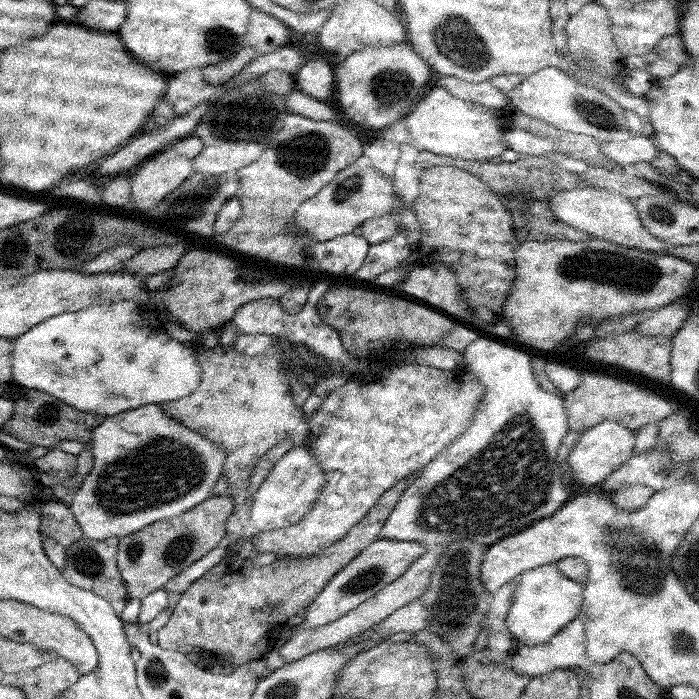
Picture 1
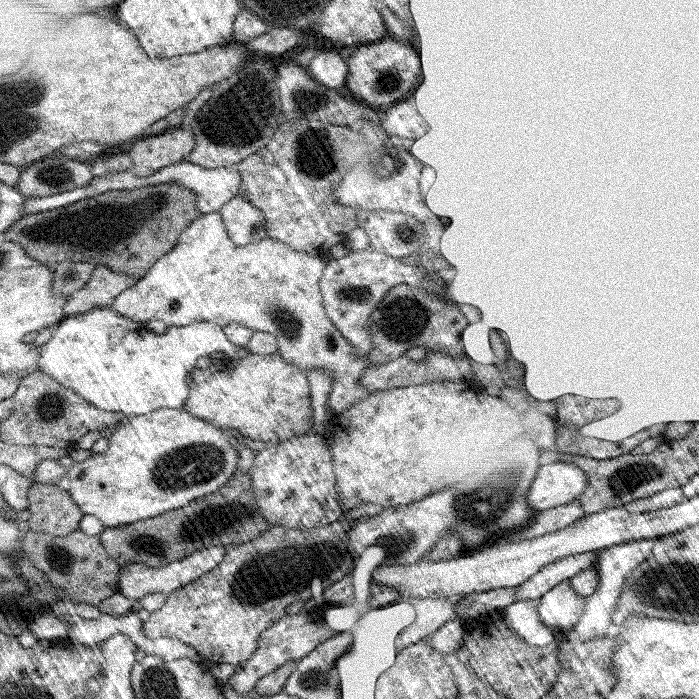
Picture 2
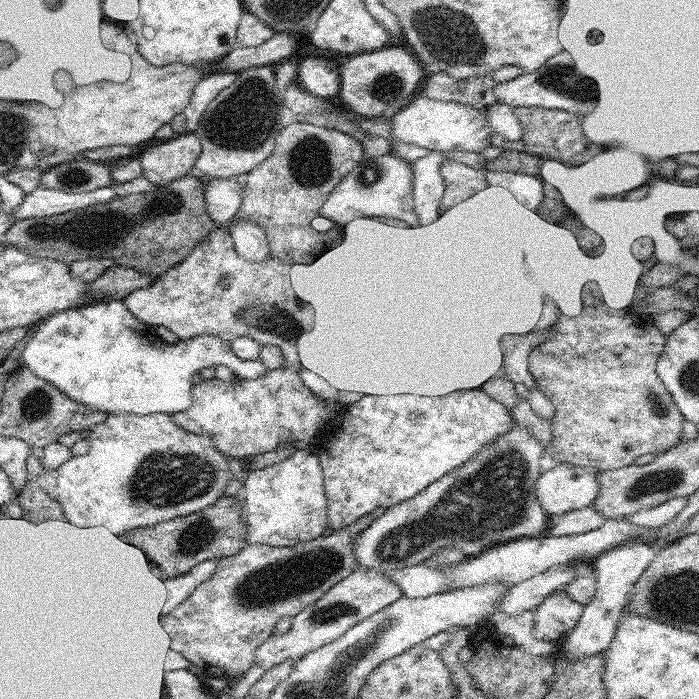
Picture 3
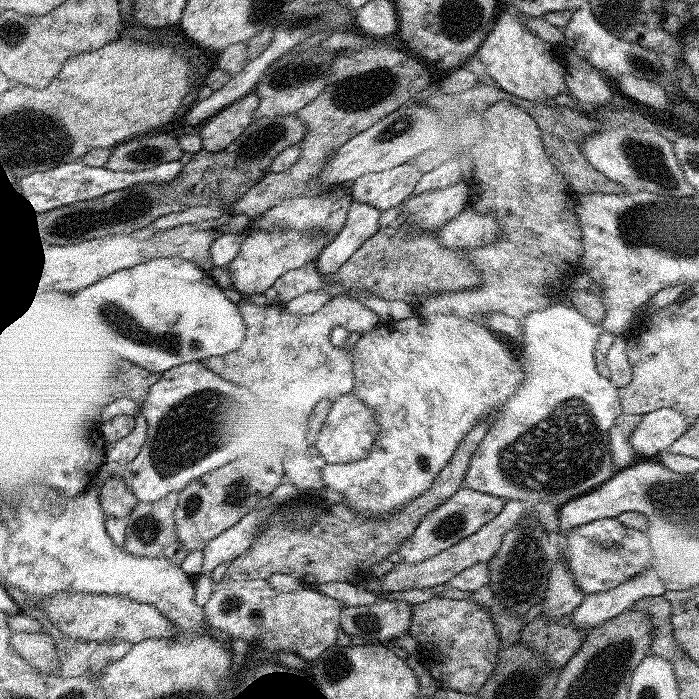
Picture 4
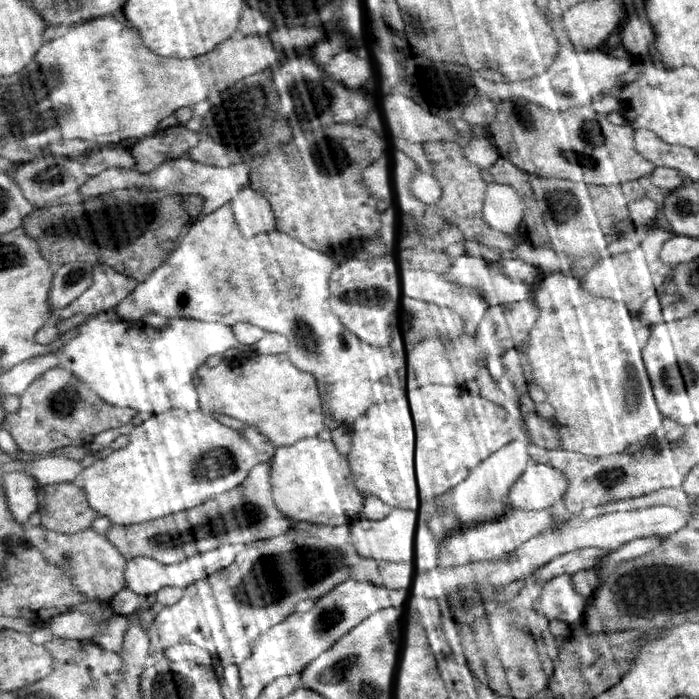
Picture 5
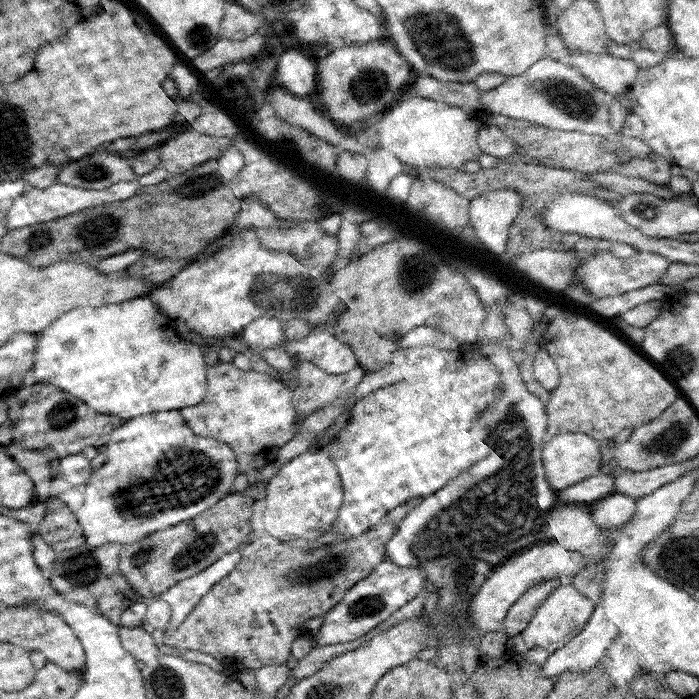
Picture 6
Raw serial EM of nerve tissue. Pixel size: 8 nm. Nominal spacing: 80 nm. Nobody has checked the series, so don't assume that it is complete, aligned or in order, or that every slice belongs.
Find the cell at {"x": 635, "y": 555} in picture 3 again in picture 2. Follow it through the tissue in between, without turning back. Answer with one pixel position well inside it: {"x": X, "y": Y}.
{"x": 613, "y": 565}

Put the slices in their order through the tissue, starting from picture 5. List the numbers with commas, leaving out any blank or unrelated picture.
5, 2, 3, 6, 1, 4

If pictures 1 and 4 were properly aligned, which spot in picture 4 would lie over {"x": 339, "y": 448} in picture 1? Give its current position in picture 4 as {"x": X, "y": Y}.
{"x": 396, "y": 389}

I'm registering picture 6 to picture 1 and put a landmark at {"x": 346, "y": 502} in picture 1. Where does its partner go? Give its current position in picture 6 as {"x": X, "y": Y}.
{"x": 361, "y": 510}

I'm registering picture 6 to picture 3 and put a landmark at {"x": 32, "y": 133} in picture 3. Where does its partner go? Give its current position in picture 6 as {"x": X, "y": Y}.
{"x": 43, "y": 128}

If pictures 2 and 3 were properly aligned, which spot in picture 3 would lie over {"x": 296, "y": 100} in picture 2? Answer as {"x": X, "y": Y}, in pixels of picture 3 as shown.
{"x": 295, "y": 107}

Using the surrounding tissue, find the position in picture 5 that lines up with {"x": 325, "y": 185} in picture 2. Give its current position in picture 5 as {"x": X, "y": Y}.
{"x": 337, "y": 185}

